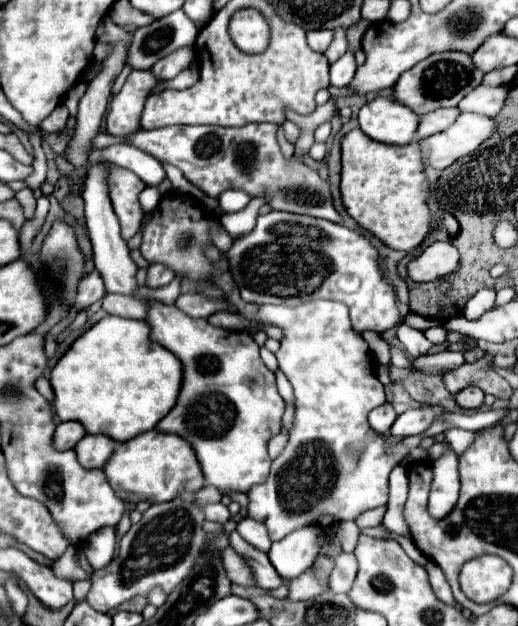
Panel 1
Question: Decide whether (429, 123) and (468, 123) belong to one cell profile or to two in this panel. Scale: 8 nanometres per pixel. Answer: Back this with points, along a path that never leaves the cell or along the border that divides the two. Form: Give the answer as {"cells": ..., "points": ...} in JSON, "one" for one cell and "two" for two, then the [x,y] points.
{"cells":"two","points":[[416,140],[421,140],[444,131],[456,121],[456,118],[461,113]]}

